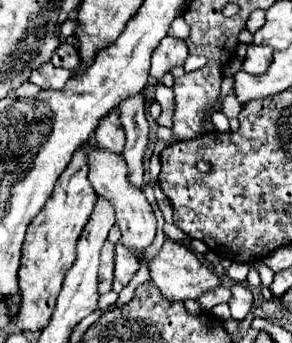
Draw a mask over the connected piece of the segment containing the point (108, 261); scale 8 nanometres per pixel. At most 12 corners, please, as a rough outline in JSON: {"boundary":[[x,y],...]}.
{"boundary":[[105,242],[99,264],[99,292],[109,292],[115,268],[115,244]]}

